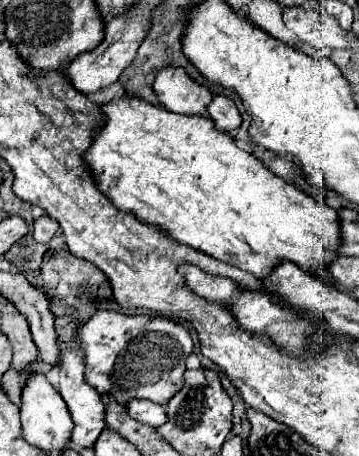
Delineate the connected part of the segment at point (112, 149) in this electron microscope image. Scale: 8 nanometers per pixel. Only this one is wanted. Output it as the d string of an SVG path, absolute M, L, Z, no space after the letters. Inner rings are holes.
M120 96L120 98L114 98L112 102L108 104L102 104L102 112L106 116L106 122L104 122L104 128L102 132L98 132L94 144L88 148L86 152L86 158L88 160L88 166L92 168L92 174L96 176L96 184L98 188L112 200L112 204L116 204L116 208L120 208L122 212L126 214L132 214L136 220L144 222L144 224L150 224L150 226L156 226L160 228L170 240L178 242L178 244L184 244L184 246L190 246L206 256L212 256L216 260L222 260L226 264L232 264L240 270L246 270L250 274L254 274L256 278L264 280L270 276L270 272L284 260L296 264L300 270L312 274L312 276L318 276L324 284L332 286L332 274L330 272L330 264L338 258L338 246L342 244L342 236L340 236L340 218L338 218L338 212L334 208L330 208L326 202L320 202L320 200L314 200L312 196L308 196L306 192L298 190L296 186L288 184L286 180L282 180L280 176L272 174L264 162L260 162L256 156L240 150L234 140L216 130L216 126L212 124L212 120L208 118L202 118L202 116L184 116L184 114L174 114L174 112L168 112L166 108L156 108L148 102L142 102L142 100L132 100L130 96Z

